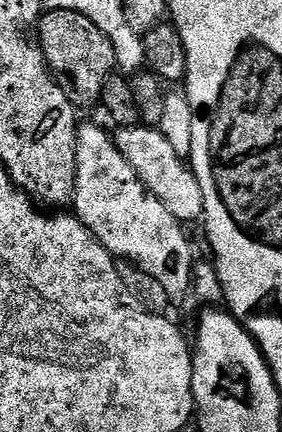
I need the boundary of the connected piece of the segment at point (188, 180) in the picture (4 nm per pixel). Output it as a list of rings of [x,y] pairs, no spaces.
[[[120,127],[114,133],[113,139],[123,157],[129,162],[129,166],[133,166],[140,180],[147,185],[147,191],[154,194],[180,222],[195,220],[198,216],[200,219],[203,212],[202,196],[195,173],[191,171],[188,161],[173,150],[173,146],[158,127]]]

